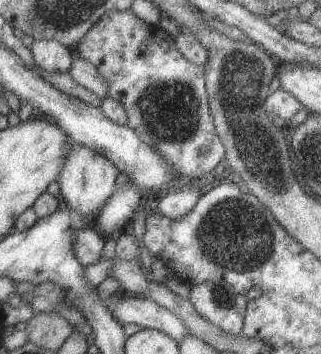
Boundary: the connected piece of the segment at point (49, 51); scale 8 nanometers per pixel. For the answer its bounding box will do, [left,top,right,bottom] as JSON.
[31,40,73,72]

